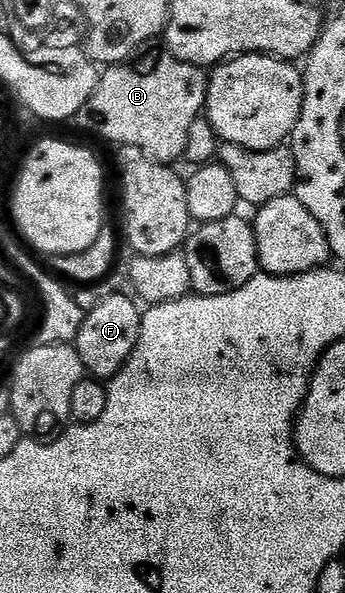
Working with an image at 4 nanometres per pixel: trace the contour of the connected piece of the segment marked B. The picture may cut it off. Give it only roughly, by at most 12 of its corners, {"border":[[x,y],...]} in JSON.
{"border":[[168,54],[109,66],[75,124],[176,165],[209,92]]}

